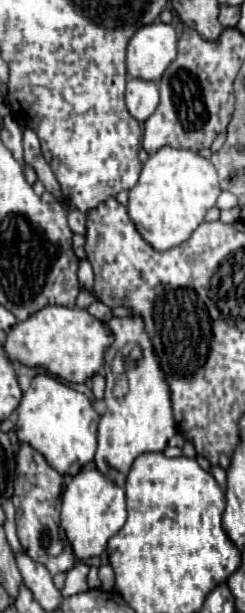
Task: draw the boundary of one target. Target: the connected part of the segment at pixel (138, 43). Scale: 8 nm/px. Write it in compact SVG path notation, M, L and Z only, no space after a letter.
M155 20L147 26L141 26L127 46L127 72L133 78L151 78L153 82L159 82L165 68L175 60L177 54L177 34L171 24L165 24L161 20Z

